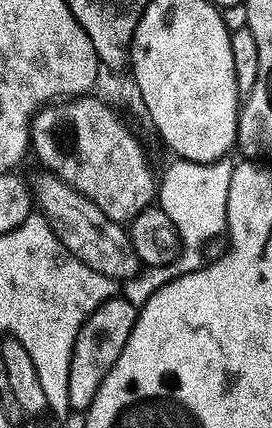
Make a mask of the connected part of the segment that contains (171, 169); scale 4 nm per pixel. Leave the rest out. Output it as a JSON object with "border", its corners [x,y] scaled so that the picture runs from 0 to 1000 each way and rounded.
{"border":[[[827,367],[779,381],[647,371],[581,418],[581,481],[625,507],[662,549],[673,584],[721,586],[746,568],[827,547],[838,535],[838,463],[857,374]]]}

